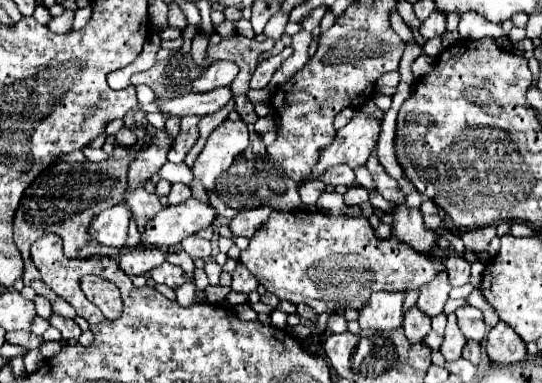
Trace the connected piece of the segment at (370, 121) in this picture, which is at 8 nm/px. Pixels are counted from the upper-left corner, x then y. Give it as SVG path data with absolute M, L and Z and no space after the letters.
M358 111L358 113L350 119L350 123L348 123L346 127L342 127L340 131L336 131L336 139L330 143L330 147L326 147L326 149L322 151L320 161L318 161L318 163L314 165L314 169L312 169L312 175L310 175L308 179L304 179L302 183L306 183L306 181L316 181L318 175L322 175L328 167L334 167L334 165L340 165L340 163L342 163L342 165L348 165L350 169L356 169L356 167L366 165L370 153L374 151L374 147L376 147L376 143L378 143L380 131L382 131L380 119L376 119L374 115L368 115L368 113L364 113L364 111Z

